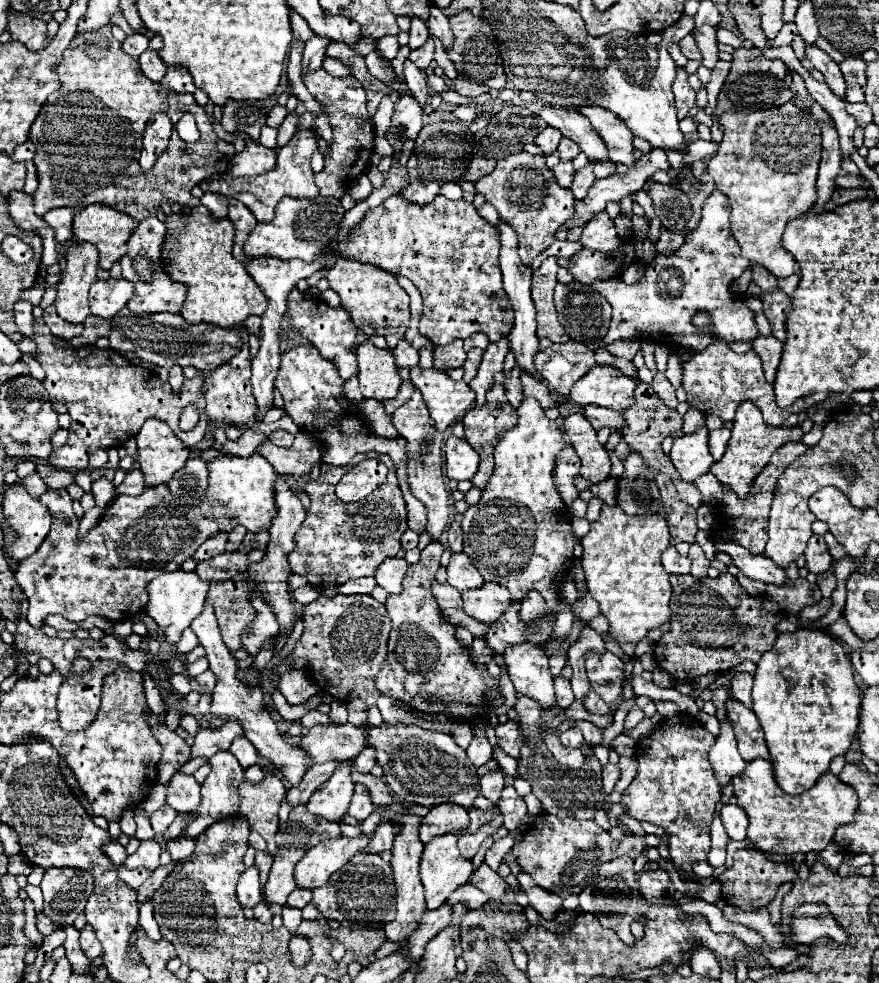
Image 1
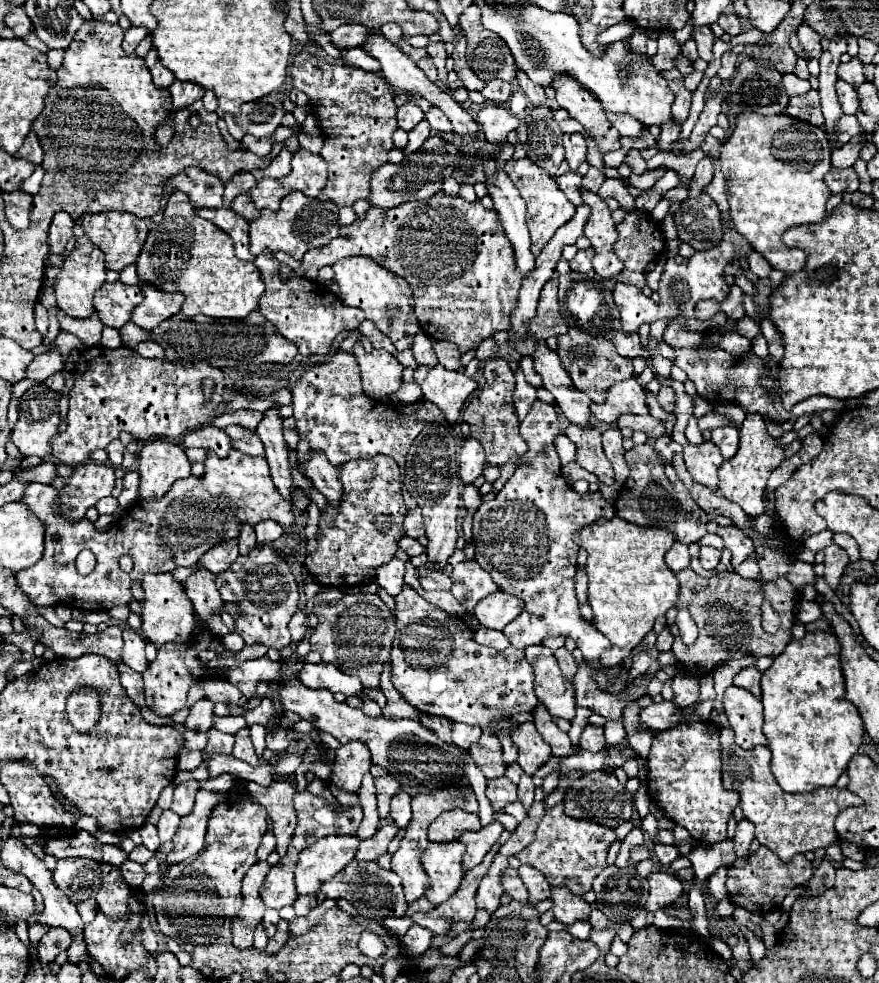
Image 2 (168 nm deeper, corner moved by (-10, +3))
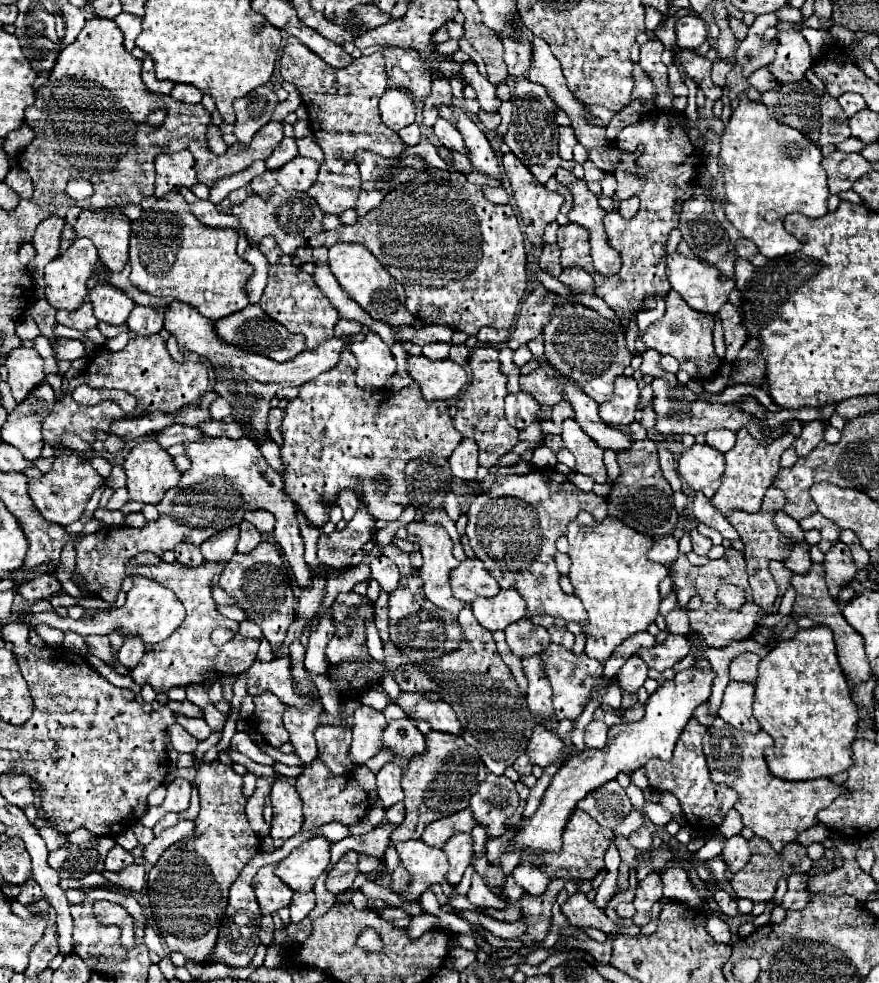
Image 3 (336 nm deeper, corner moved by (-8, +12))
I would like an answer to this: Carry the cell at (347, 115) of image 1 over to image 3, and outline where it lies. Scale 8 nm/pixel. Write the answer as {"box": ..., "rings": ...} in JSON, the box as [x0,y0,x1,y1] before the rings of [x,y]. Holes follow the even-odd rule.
{"box":[280,36,408,214],"rings":[[[290,36],[282,50],[280,74],[286,82],[292,82],[298,88],[310,116],[312,134],[324,152],[318,180],[308,194],[328,214],[340,214],[354,208],[360,196],[360,172],[354,162],[356,150],[370,150],[386,158],[402,156],[408,150],[402,138],[382,122],[378,110],[378,100],[388,88],[382,52],[360,56],[348,68],[328,68],[320,56]]]}

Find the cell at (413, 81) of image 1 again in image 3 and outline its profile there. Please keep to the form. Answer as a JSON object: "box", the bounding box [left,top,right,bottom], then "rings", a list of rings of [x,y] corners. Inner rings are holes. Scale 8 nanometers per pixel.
{"box":[432,116,468,152],"rings":[[[438,116],[436,124],[432,126],[432,132],[438,136],[438,140],[440,140],[446,148],[450,148],[450,150],[458,150],[458,152],[468,152],[468,150],[464,148],[464,140],[462,140],[460,132],[454,128],[452,122],[444,120],[442,116]]]}

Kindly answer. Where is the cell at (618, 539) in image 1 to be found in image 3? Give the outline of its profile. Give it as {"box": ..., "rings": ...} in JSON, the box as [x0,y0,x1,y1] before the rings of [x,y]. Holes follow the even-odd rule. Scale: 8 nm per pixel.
{"box":[568,512,668,662],"rings":[[[580,512],[576,520],[568,524],[570,542],[570,580],[576,588],[578,598],[584,602],[588,612],[586,634],[586,656],[606,662],[614,648],[636,632],[644,632],[658,616],[660,594],[658,584],[668,576],[668,568],[648,560],[654,540],[644,536],[616,518],[606,518],[596,522],[588,512]]]}

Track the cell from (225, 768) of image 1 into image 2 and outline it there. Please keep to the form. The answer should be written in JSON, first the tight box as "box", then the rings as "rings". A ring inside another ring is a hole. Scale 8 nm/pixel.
{"box":[164,789,222,865],"rings":[[[204,789],[198,791],[194,811],[180,821],[180,827],[172,839],[174,849],[172,849],[172,853],[168,853],[164,857],[166,865],[174,865],[184,859],[190,859],[204,849],[206,823],[208,823],[208,817],[212,813],[214,803],[218,805],[220,799],[222,799],[220,793],[212,793],[212,791],[204,791]]]}

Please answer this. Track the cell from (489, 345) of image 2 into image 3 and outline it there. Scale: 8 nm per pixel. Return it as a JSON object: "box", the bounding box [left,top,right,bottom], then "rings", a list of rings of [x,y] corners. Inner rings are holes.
{"box":[476,328,508,344],"rings":[[[480,328],[476,334],[480,344],[502,344],[508,340],[508,330],[496,330],[496,328]]]}

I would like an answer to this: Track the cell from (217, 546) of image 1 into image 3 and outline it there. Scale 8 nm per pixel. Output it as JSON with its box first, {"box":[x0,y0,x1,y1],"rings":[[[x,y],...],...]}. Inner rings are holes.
{"box":[200,526,238,562],"rings":[[[230,526],[216,536],[208,538],[200,552],[208,562],[228,562],[236,554],[236,540],[238,540],[238,526]]]}

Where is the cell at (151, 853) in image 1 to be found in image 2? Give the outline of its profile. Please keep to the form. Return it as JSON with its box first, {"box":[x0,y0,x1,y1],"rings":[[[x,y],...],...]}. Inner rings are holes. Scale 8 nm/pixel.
{"box":[140,823,160,853],"rings":[[[146,823],[142,829],[140,829],[140,835],[142,835],[142,841],[144,841],[144,847],[148,847],[152,853],[156,853],[158,845],[160,845],[160,839],[158,839],[158,833],[156,833],[156,827]]]}

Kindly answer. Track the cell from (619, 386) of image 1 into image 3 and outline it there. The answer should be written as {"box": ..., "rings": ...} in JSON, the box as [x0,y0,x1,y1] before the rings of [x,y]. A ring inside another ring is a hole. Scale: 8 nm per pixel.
{"box":[600,376,640,426],"rings":[[[620,376],[614,382],[614,400],[600,404],[600,418],[612,426],[628,426],[634,422],[640,390],[638,382],[628,376]]]}

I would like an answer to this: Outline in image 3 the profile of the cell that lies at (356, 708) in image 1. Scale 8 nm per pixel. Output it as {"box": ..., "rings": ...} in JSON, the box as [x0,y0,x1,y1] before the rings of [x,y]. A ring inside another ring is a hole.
{"box":[350,706,386,764],"rings":[[[360,706],[354,716],[354,726],[352,726],[352,744],[350,744],[350,760],[354,764],[366,764],[372,756],[376,756],[382,750],[382,730],[386,718],[382,712],[374,710],[372,706]]]}

